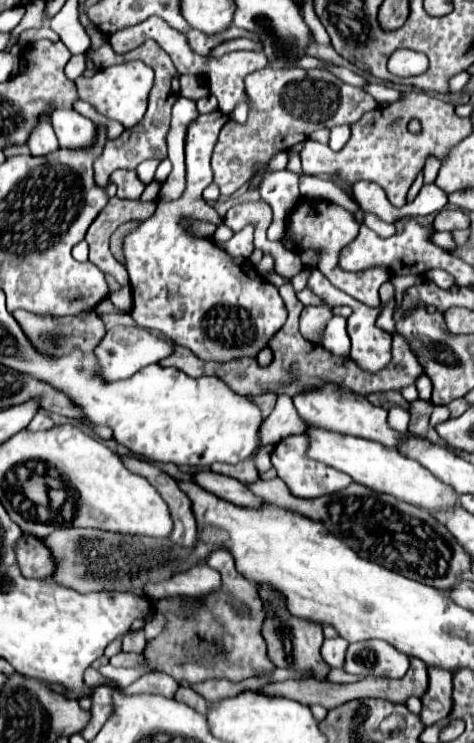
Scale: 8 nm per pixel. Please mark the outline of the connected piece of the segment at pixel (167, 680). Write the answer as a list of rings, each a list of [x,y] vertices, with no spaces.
[[[148,673],[142,679],[134,681],[128,689],[124,689],[128,695],[130,693],[158,693],[164,697],[174,697],[178,689],[178,683],[166,675],[166,673]]]

